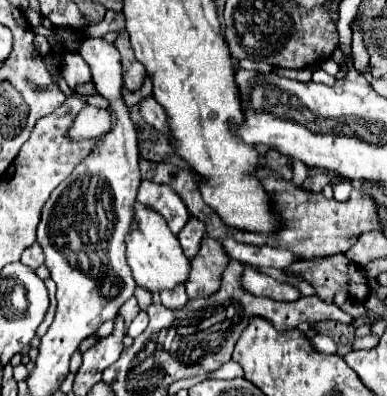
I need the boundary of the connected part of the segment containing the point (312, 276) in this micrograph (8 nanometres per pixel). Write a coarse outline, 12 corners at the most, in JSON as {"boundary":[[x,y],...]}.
{"boundary":[[345,254],[293,262],[315,296],[331,304],[345,290],[355,304],[369,296],[369,280]]}

